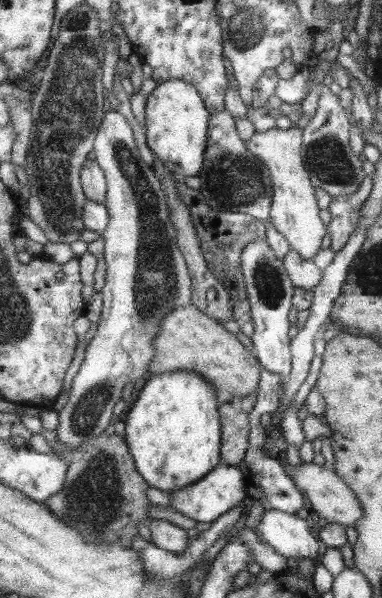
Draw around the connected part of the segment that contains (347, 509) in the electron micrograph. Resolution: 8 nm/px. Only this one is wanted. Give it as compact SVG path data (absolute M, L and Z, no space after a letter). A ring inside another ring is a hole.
M322 461L301 462L298 467L285 465L288 475L294 480L296 487L308 497L313 510L318 512L320 517L324 517L330 523L340 525L355 525L355 521L362 517L363 511L356 494L338 477L335 470L324 468Z

